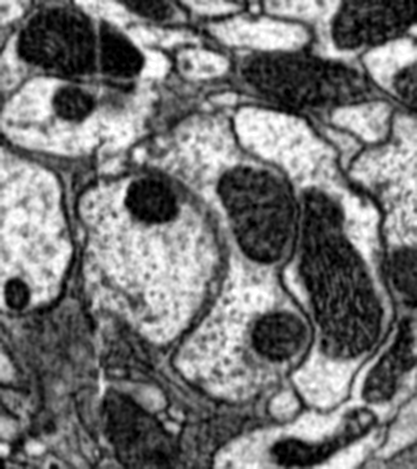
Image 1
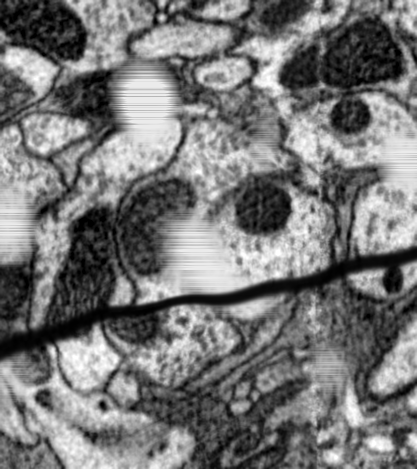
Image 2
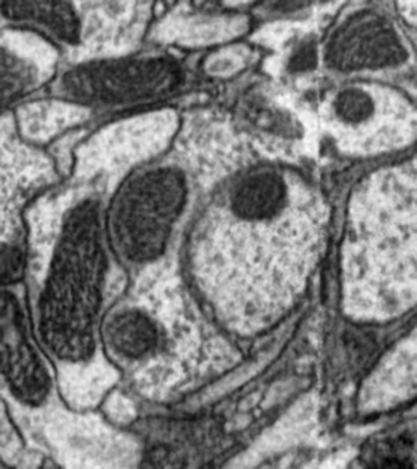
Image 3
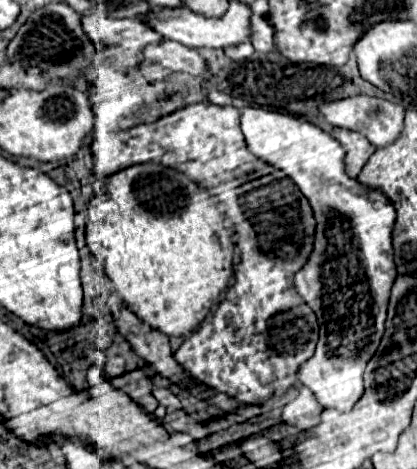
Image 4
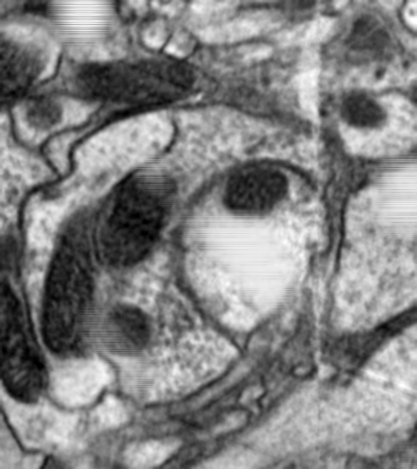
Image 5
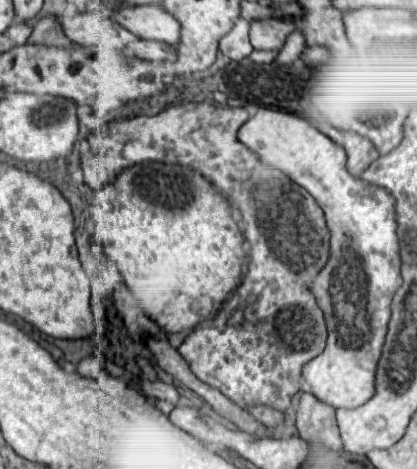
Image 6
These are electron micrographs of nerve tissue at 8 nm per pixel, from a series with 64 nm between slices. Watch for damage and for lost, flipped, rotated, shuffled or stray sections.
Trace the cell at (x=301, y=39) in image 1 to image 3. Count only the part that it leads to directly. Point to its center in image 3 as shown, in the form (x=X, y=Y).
(x=191, y=29)

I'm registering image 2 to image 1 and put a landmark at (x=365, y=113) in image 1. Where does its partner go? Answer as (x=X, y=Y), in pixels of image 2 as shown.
(x=53, y=126)

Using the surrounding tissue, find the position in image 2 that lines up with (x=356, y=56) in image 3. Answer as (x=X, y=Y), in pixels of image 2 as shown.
(x=358, y=69)

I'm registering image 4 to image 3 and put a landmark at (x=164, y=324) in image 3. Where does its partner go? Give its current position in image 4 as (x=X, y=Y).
(x=252, y=324)

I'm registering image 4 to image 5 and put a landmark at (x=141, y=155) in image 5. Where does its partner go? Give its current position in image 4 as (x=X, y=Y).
(x=275, y=155)

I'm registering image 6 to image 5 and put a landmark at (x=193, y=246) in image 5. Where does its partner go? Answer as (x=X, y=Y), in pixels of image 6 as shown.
(x=223, y=246)

